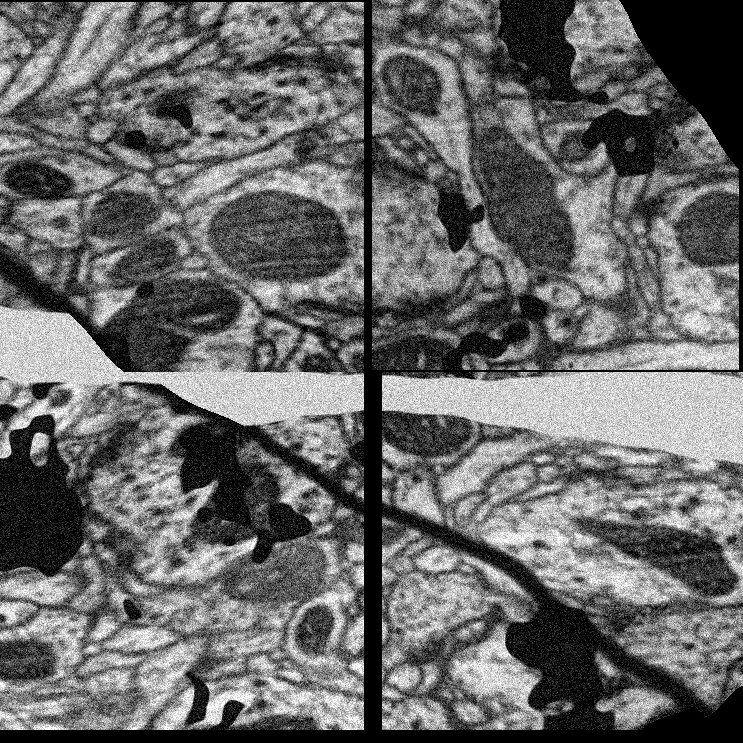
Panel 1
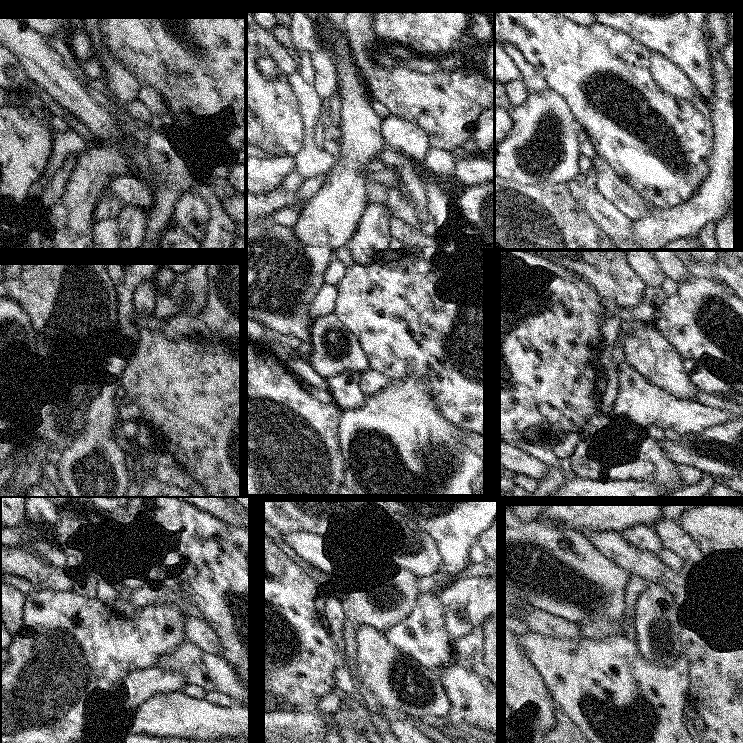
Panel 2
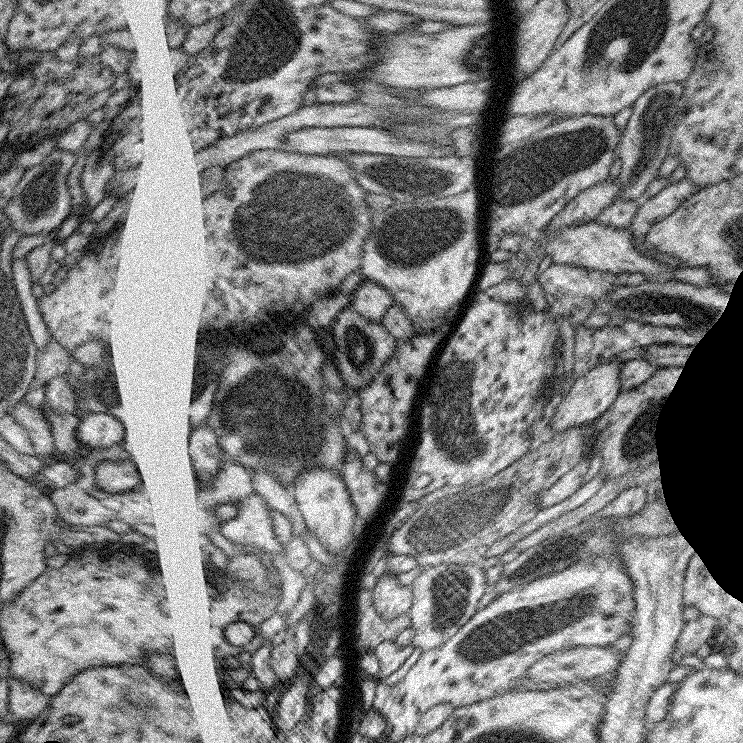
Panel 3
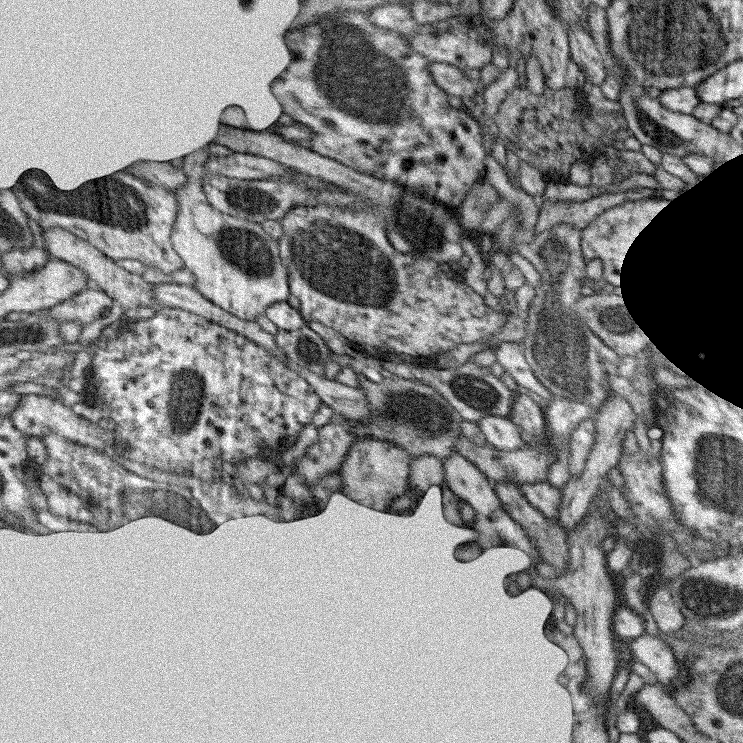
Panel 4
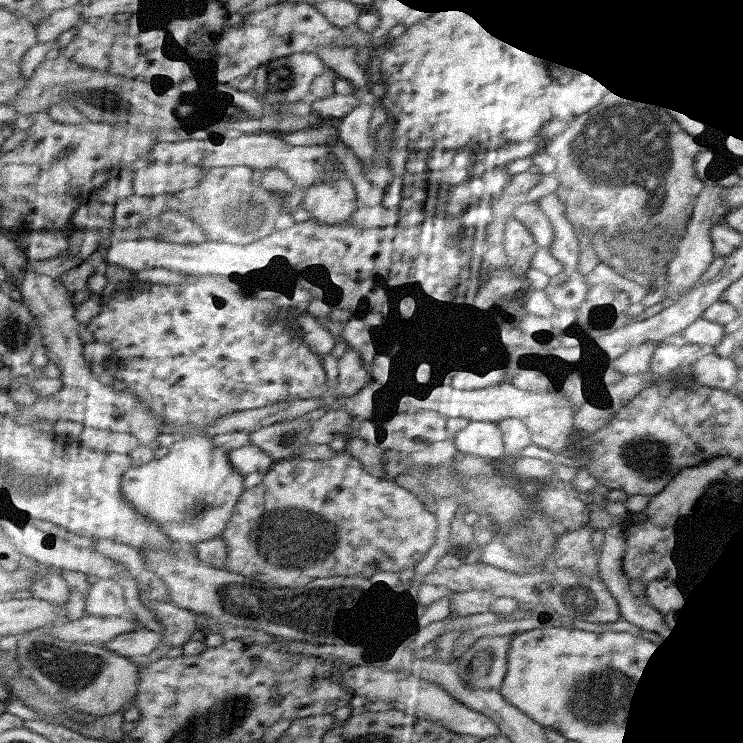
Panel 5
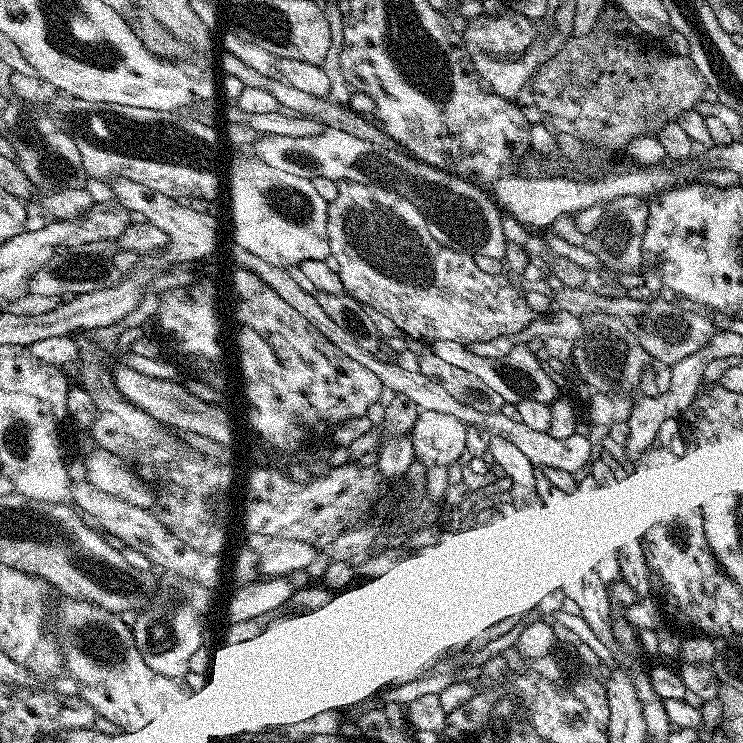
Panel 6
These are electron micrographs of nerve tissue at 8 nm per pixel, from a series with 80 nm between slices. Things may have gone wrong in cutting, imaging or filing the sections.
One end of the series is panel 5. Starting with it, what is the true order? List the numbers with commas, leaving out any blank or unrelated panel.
5, 6, 4, 3, 2, 1

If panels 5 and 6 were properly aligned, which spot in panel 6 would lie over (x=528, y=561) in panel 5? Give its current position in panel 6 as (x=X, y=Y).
(x=610, y=337)

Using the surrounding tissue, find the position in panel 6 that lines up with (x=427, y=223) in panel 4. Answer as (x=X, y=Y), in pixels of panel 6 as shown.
(x=466, y=213)

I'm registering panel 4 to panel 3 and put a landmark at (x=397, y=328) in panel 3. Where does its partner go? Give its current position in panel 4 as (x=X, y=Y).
(x=268, y=334)

